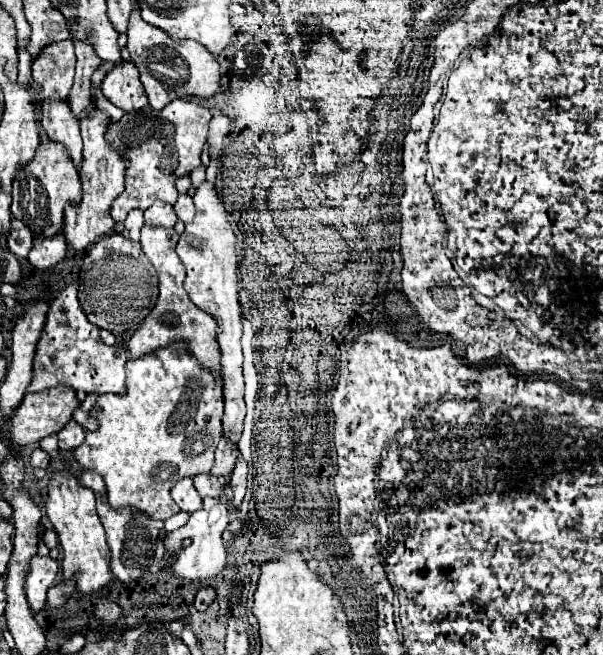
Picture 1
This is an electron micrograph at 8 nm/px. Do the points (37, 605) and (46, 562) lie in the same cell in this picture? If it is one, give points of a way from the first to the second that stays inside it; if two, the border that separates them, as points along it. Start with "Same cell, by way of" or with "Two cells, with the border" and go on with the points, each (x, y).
Same cell, by way of (32, 590)

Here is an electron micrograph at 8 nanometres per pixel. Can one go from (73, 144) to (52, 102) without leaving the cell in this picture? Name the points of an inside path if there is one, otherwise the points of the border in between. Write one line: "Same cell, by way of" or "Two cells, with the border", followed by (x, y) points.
Same cell, by way of (58, 124)

